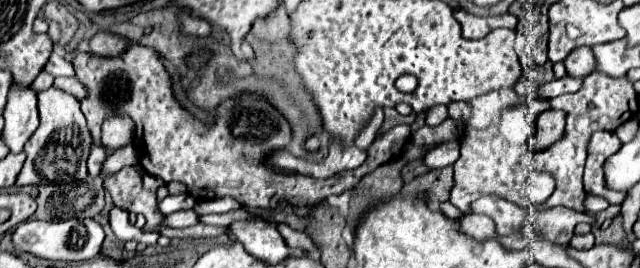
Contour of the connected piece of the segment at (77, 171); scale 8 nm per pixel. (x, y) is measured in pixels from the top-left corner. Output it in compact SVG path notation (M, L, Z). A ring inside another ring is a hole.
M56 87L46 89L38 95L38 109L40 109L40 127L24 145L26 163L16 179L16 185L60 185L86 179L86 159L90 153L90 133L86 127L84 113L80 111L80 103L70 93L64 93Z

